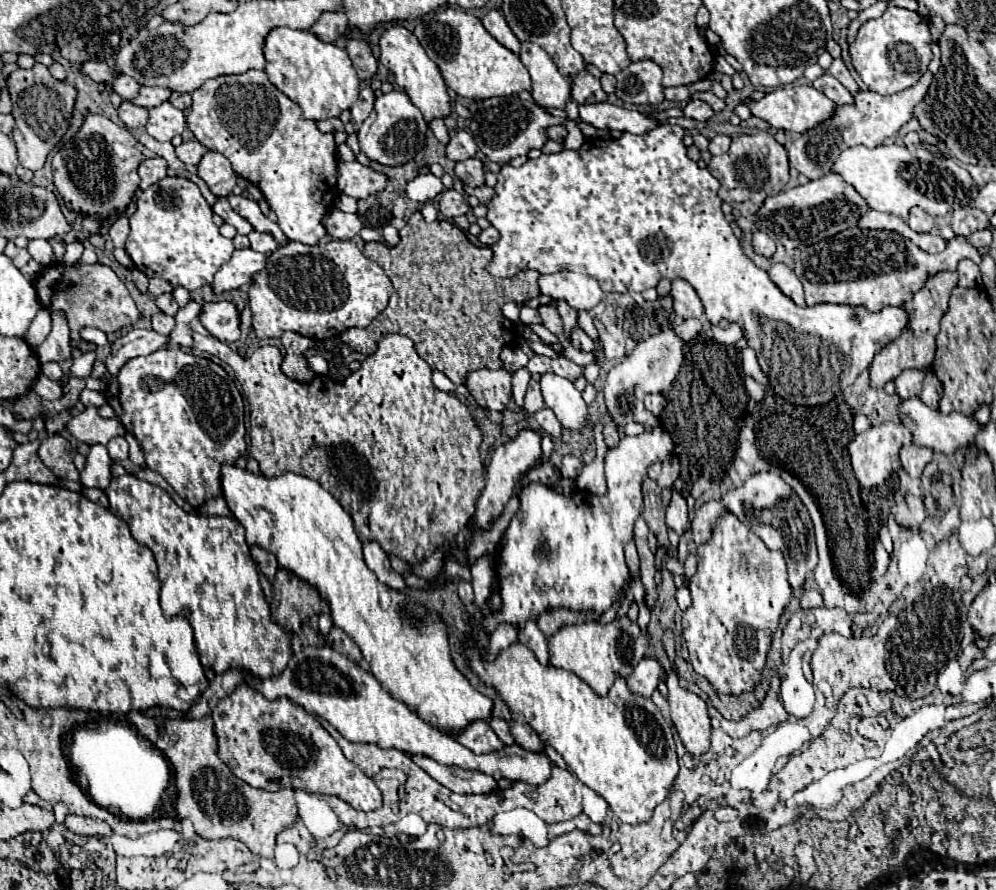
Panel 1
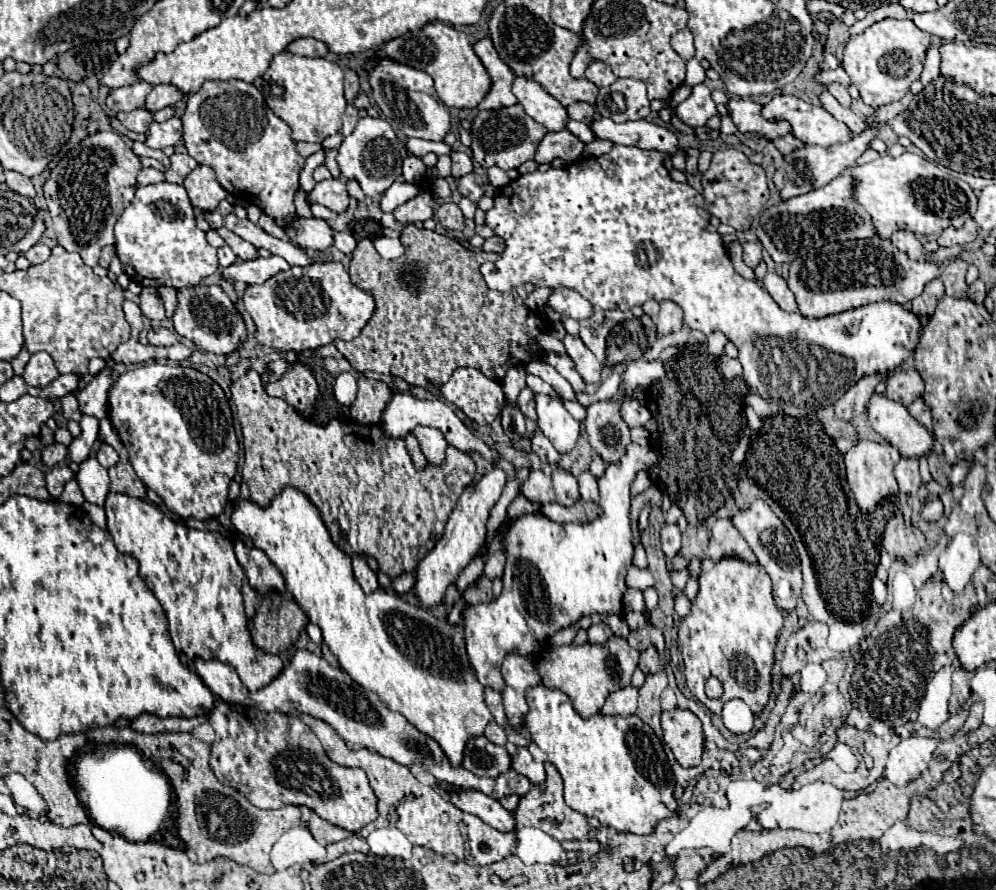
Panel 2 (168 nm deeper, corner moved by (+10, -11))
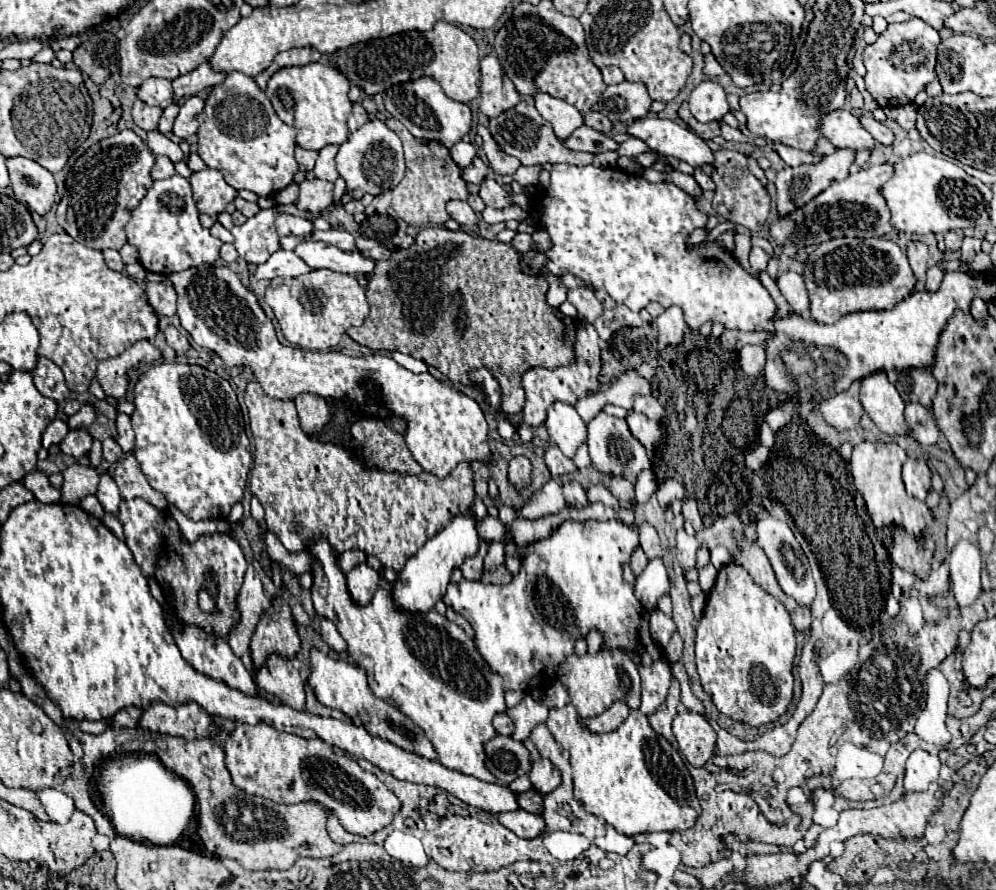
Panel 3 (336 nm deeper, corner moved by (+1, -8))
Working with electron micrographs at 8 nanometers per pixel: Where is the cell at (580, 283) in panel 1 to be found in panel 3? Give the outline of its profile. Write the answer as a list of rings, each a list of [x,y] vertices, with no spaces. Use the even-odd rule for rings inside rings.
[[[575,287],[567,293],[567,301],[579,311],[579,319],[585,323],[593,323],[601,313],[603,307],[597,301],[595,293],[589,287]]]

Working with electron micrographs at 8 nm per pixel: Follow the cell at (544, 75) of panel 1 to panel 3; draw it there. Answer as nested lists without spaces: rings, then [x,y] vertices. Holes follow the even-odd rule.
[[[537,91],[533,99],[535,99],[537,111],[541,113],[541,117],[545,121],[549,121],[553,125],[553,131],[561,141],[567,139],[577,127],[583,125],[581,113],[567,101],[561,101],[561,99],[551,97],[549,93],[541,93],[541,91]]]

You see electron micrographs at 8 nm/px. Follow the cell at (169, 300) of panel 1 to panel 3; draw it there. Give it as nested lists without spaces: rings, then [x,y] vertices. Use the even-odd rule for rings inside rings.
[[[147,281],[145,285],[145,293],[149,299],[149,305],[159,313],[159,315],[175,315],[177,311],[177,293],[173,287],[163,285],[163,283],[155,283],[155,281]]]

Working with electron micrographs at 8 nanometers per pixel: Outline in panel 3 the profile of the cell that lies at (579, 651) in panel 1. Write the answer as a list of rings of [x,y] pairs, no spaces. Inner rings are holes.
[[[601,649],[597,655],[573,653],[559,665],[557,675],[559,675],[561,685],[565,685],[565,689],[567,689],[571,703],[577,707],[577,711],[583,719],[597,717],[617,699],[627,701],[631,705],[631,709],[637,709],[641,705],[639,671],[625,649]]]

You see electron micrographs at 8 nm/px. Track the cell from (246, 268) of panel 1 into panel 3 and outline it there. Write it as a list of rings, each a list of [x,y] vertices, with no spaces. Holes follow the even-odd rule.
[[[275,251],[265,263],[257,265],[257,279],[275,279],[275,277],[299,277],[309,273],[309,265],[305,265],[293,251]]]

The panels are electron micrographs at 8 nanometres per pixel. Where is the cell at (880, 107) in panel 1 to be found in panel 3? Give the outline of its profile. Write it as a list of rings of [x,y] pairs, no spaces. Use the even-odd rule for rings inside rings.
[[[835,149],[835,153],[821,157],[819,163],[793,167],[791,181],[785,181],[781,171],[781,175],[775,179],[779,215],[791,213],[793,209],[805,205],[805,201],[811,201],[817,193],[825,191],[831,185],[831,181],[845,179],[853,161],[853,149]]]

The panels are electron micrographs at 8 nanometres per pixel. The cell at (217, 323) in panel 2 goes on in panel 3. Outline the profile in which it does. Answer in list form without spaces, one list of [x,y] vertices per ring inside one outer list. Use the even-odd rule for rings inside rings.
[[[197,267],[197,269],[187,269],[181,273],[171,273],[169,275],[175,291],[179,295],[177,299],[177,315],[181,319],[181,327],[187,329],[193,337],[193,341],[205,349],[215,351],[225,365],[233,367],[233,365],[249,365],[251,371],[255,373],[255,379],[259,381],[259,385],[263,387],[263,391],[269,397],[275,399],[295,399],[299,393],[303,391],[311,391],[317,393],[321,397],[333,397],[333,399],[347,399],[351,401],[363,417],[387,417],[387,413],[391,415],[399,415],[403,419],[407,419],[407,445],[409,451],[413,453],[415,461],[427,471],[433,473],[437,477],[447,477],[461,461],[489,461],[489,445],[487,445],[487,423],[483,417],[481,407],[467,395],[443,385],[441,381],[437,381],[431,373],[411,373],[405,367],[397,365],[391,357],[387,355],[369,355],[369,357],[349,357],[343,355],[339,351],[327,351],[327,353],[319,353],[319,351],[303,351],[299,347],[285,347],[277,341],[273,323],[265,317],[263,309],[259,307],[255,295],[243,287],[243,283],[239,281],[239,277],[229,269],[229,267]],[[367,377],[375,379],[375,383],[379,385],[379,403],[373,405],[371,399],[367,399]]]

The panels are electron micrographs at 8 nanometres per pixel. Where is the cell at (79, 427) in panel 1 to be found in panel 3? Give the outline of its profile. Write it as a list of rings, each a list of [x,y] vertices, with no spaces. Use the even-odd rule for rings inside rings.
[[[55,419],[55,421],[45,429],[45,433],[43,433],[42,447],[48,449],[53,444],[60,444],[61,441],[65,439],[67,433],[69,433],[67,423],[61,421],[61,419]]]

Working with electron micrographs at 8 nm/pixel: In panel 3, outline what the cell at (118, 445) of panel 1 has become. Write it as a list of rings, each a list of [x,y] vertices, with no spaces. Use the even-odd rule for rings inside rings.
[[[105,439],[103,441],[103,459],[107,459],[107,461],[111,461],[111,463],[117,463],[117,461],[121,461],[121,457],[123,457],[123,451],[121,451],[121,447],[117,445],[117,441],[115,439]]]

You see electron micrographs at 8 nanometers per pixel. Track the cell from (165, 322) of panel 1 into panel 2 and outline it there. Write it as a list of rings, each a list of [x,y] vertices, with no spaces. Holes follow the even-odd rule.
[[[154,326],[150,332],[148,332],[148,340],[152,346],[172,346],[176,344],[176,334],[164,326]]]

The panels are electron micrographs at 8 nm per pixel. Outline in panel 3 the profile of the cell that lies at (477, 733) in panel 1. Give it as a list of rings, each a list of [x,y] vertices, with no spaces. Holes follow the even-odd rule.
[[[495,735],[485,743],[485,767],[497,777],[497,783],[509,785],[509,781],[527,775],[531,767],[529,751],[513,737]]]

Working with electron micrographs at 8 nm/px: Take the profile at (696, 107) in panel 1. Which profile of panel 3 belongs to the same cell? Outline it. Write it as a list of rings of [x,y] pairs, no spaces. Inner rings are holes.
[[[715,81],[699,83],[691,91],[689,111],[701,123],[723,119],[729,113],[729,103],[725,99],[725,91]]]

